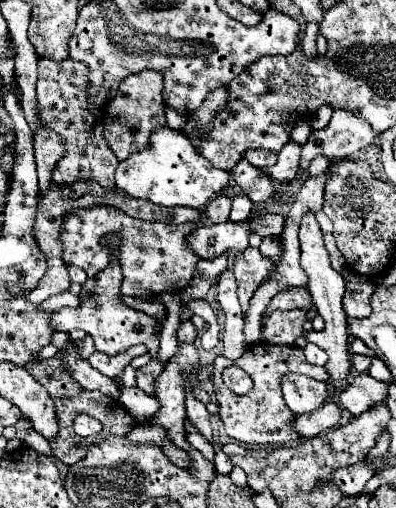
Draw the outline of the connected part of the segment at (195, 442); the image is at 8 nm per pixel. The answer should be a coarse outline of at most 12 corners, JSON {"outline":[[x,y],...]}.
{"outline":[[185,417],[185,431],[189,443],[213,461],[211,443]]}

